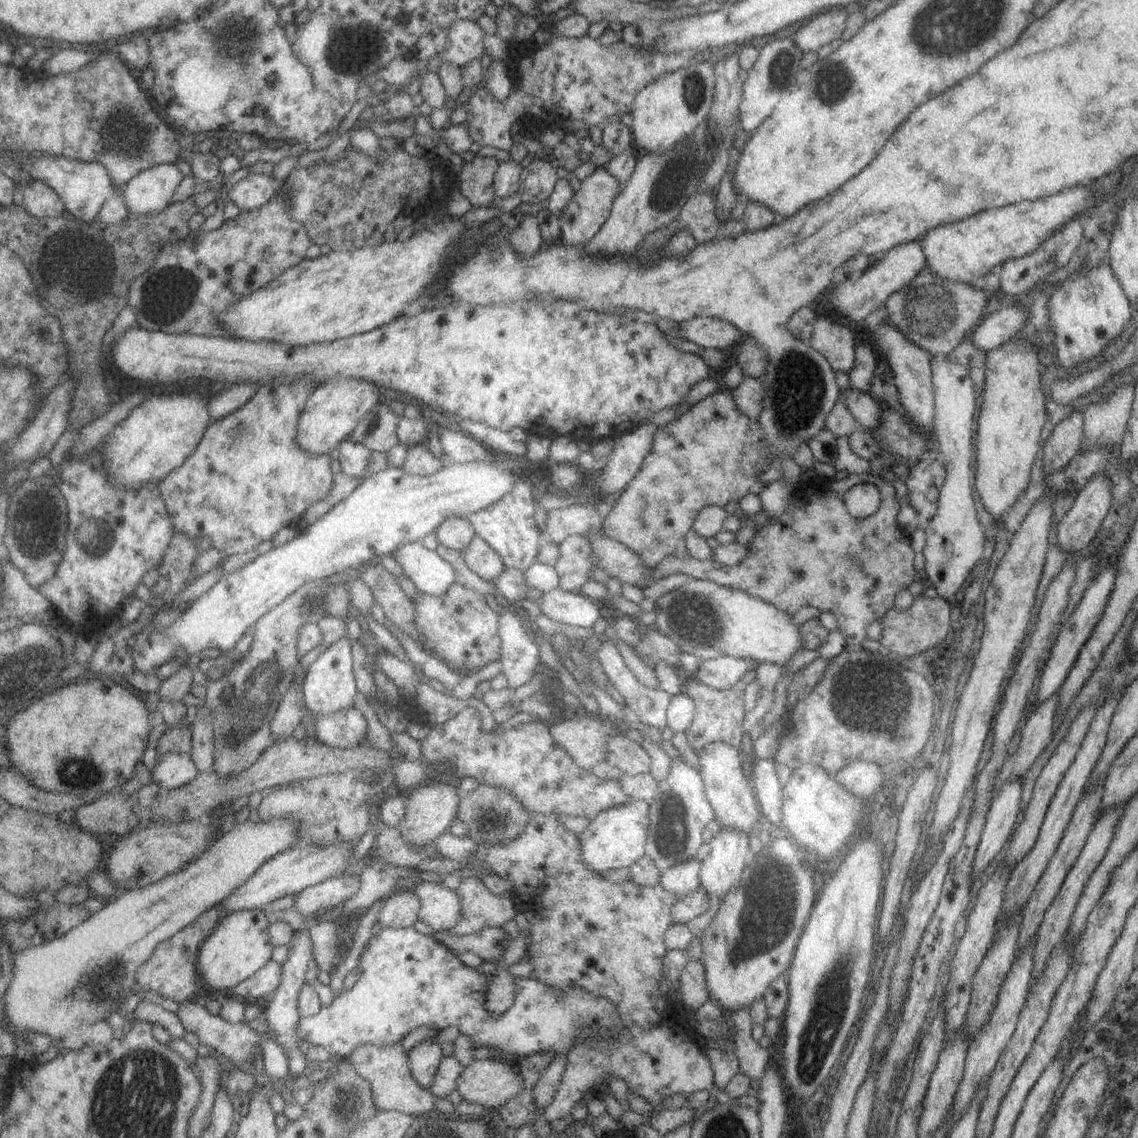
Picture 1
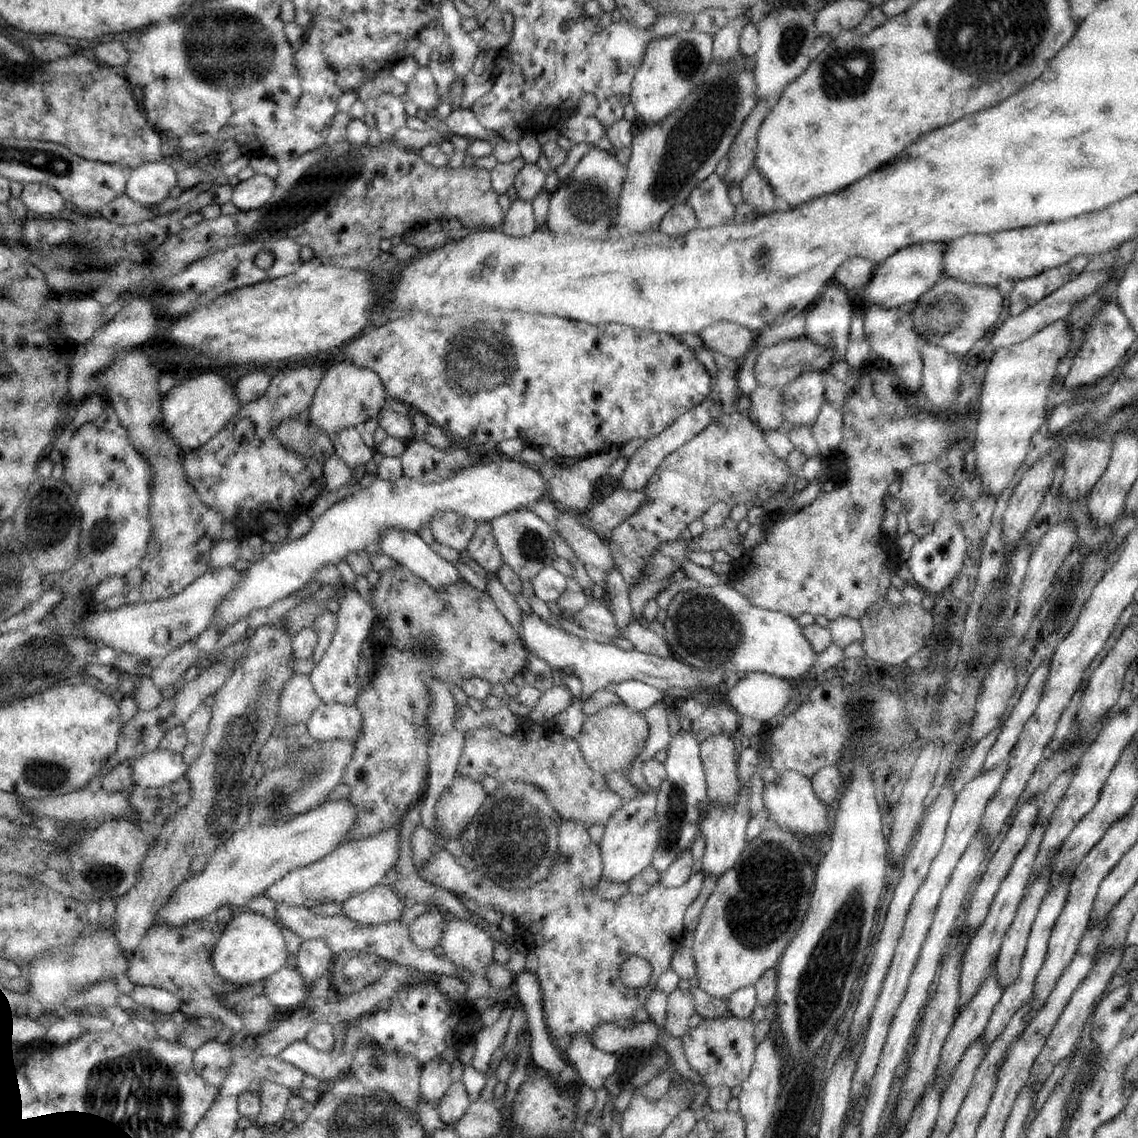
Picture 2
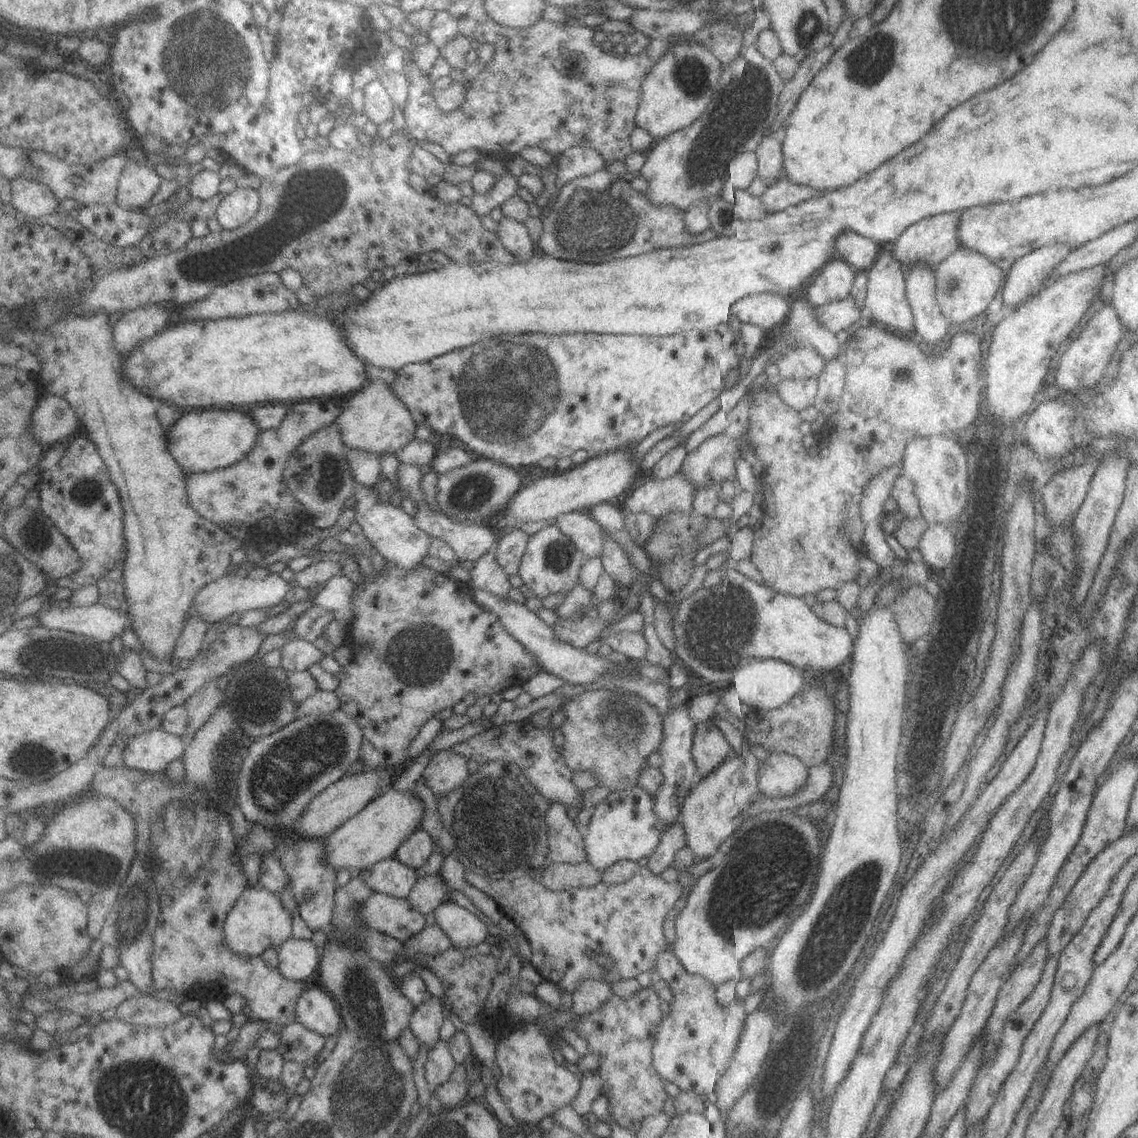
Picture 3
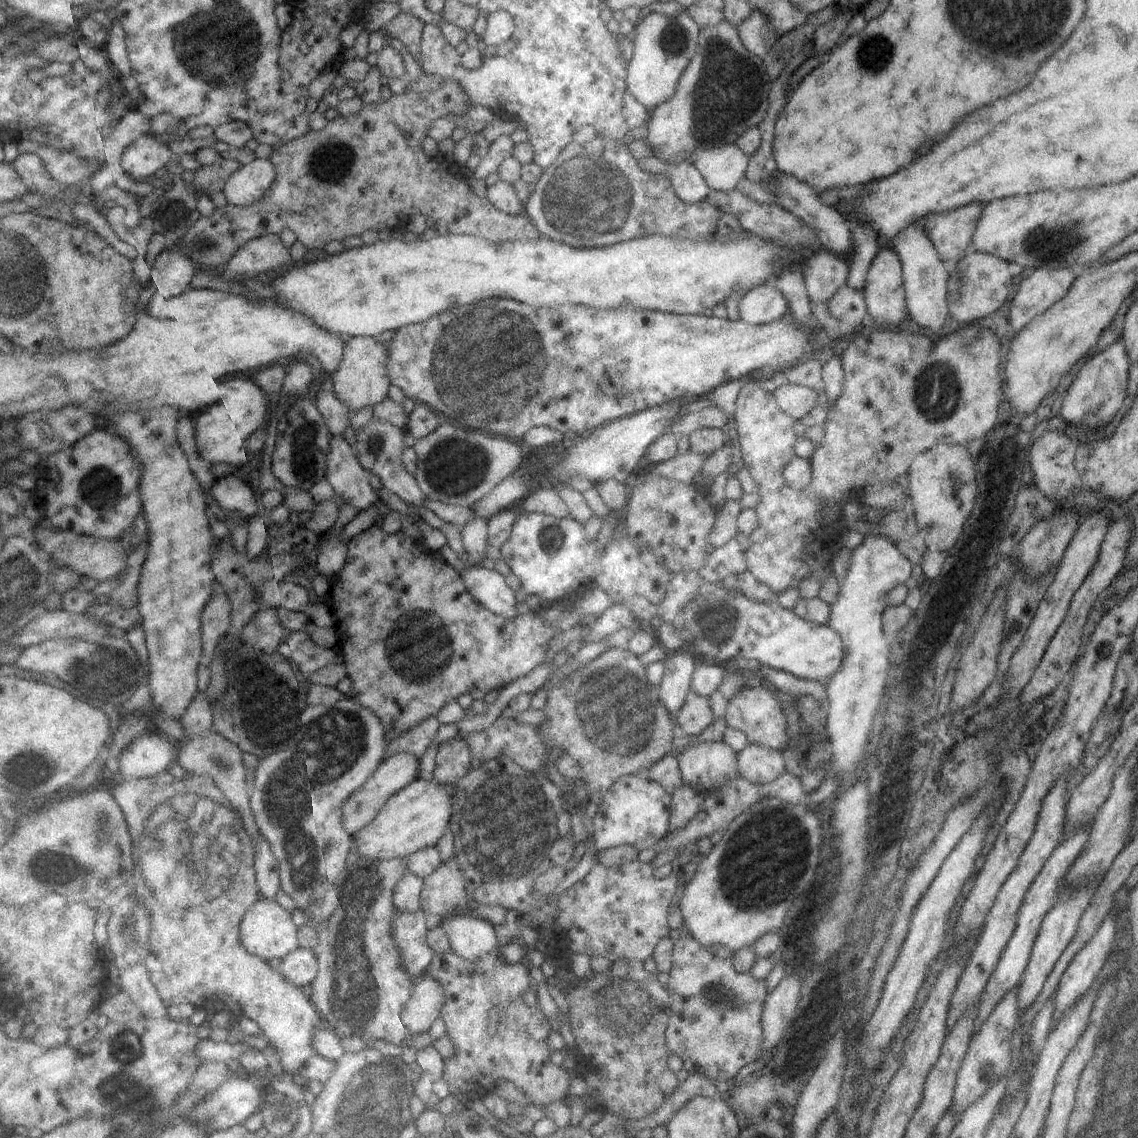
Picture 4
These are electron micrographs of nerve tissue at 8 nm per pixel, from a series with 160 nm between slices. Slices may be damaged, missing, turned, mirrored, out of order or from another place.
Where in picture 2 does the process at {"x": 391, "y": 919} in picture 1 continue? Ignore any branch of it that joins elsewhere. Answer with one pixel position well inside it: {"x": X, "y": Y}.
{"x": 427, "y": 931}

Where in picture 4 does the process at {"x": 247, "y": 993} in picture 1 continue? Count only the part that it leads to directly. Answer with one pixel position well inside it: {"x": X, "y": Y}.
{"x": 301, "y": 967}

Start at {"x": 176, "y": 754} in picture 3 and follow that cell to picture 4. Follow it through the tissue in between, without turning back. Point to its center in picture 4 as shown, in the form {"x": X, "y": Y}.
{"x": 149, "y": 755}

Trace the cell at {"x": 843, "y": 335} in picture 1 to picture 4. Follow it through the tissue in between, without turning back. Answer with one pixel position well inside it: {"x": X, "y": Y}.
{"x": 825, "y": 274}

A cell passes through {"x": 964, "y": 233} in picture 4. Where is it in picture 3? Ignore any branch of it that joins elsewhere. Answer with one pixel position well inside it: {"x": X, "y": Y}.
{"x": 932, "y": 239}

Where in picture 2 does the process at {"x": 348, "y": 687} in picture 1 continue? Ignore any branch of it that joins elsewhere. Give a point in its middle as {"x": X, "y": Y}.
{"x": 336, "y": 678}

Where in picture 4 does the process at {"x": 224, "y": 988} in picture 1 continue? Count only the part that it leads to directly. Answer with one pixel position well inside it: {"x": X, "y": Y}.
{"x": 268, "y": 930}

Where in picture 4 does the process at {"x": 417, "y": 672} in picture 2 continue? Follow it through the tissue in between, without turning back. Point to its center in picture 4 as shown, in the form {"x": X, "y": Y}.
{"x": 414, "y": 639}

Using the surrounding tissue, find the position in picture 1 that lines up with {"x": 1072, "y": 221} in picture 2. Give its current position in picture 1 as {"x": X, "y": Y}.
{"x": 1062, "y": 204}

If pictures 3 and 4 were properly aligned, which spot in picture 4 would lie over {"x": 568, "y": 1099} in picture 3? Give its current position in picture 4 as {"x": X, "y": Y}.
{"x": 574, "y": 1095}

